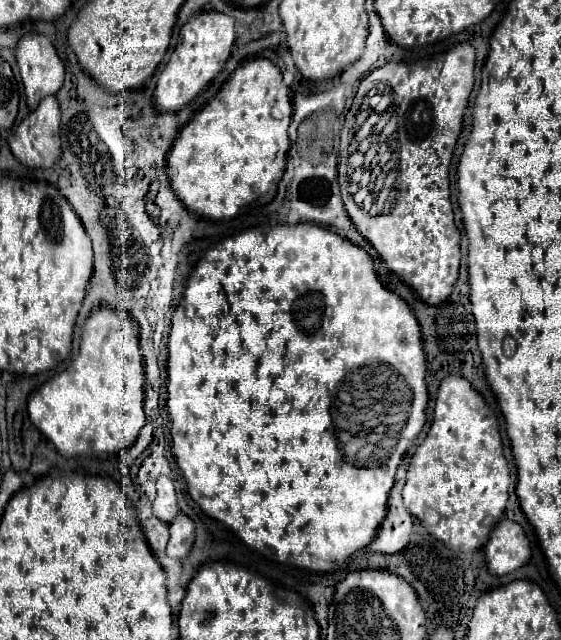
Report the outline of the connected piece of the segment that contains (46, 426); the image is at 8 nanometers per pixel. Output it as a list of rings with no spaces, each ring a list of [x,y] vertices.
[[[99,307],[83,327],[79,355],[63,373],[29,397],[27,411],[33,425],[65,457],[117,454],[135,443],[139,429],[145,425],[143,381],[137,327],[115,309]]]

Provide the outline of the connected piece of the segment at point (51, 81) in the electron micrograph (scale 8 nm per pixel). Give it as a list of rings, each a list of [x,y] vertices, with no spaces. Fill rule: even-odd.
[[[25,35],[17,45],[17,63],[25,85],[27,105],[33,111],[47,95],[57,95],[65,79],[65,65],[45,35]]]

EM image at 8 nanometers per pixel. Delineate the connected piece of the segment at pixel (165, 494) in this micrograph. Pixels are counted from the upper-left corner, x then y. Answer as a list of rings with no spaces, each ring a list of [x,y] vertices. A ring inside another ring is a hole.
[[[169,477],[157,479],[157,497],[153,501],[153,513],[163,523],[171,523],[171,519],[175,519],[175,515],[179,515],[173,481]]]

